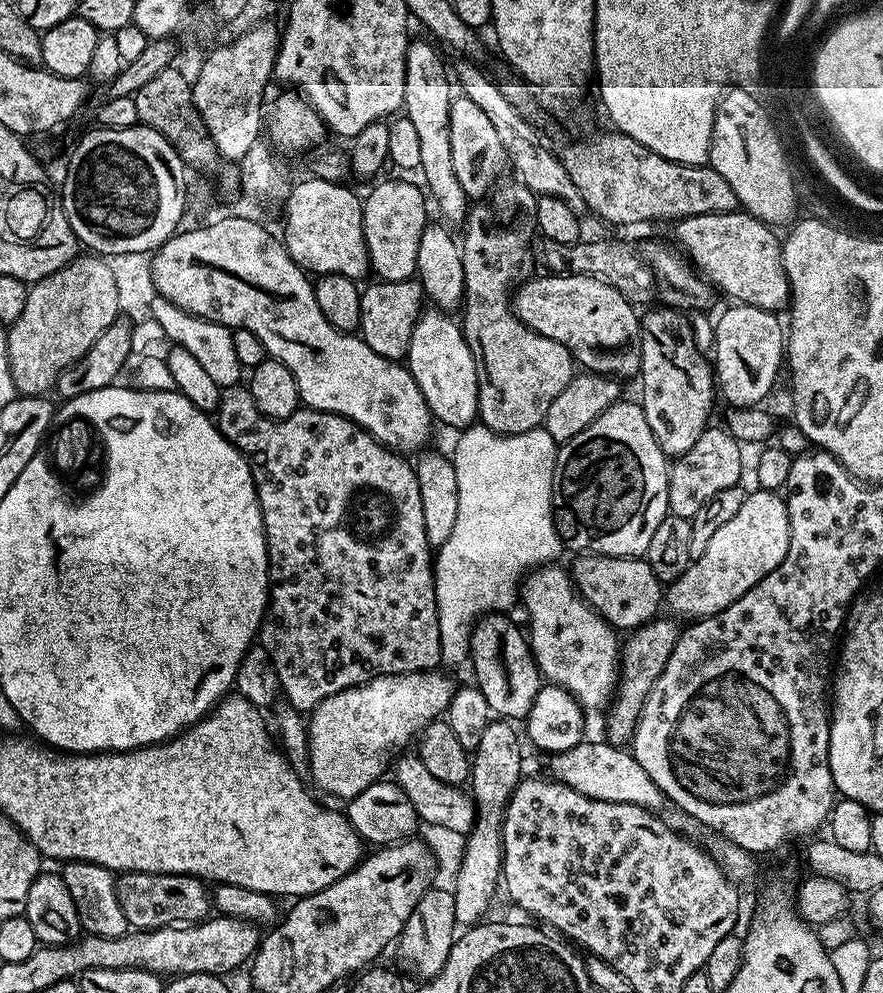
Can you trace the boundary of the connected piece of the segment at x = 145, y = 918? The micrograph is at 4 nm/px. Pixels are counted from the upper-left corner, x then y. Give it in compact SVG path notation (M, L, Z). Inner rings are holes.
M128 870L116 876L116 893L129 929L170 928L207 920L213 907L210 888L198 876L154 874L150 870Z

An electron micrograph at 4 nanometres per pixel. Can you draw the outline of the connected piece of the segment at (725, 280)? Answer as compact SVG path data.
M743 210L698 214L697 216L677 219L675 243L679 251L690 261L692 267L712 286L717 293L725 292L729 301L737 304L758 306L767 312L779 313L780 308L787 309L790 304L788 279L784 263L780 257L781 237L775 236L773 229L763 224L758 217Z

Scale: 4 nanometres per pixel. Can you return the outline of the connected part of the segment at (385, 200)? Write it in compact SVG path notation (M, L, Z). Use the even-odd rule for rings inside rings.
M383 180L362 200L368 262L371 271L377 272L380 280L411 280L416 276L418 242L422 238L422 230L430 223L429 201L419 183L416 185L408 180Z

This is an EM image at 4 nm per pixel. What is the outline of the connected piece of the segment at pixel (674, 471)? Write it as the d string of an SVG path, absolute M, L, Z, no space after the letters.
M723 427L705 428L702 438L686 450L686 454L675 457L668 469L668 511L678 518L691 521L692 517L718 494L718 490L737 487L744 472L744 460L740 457L742 444Z

